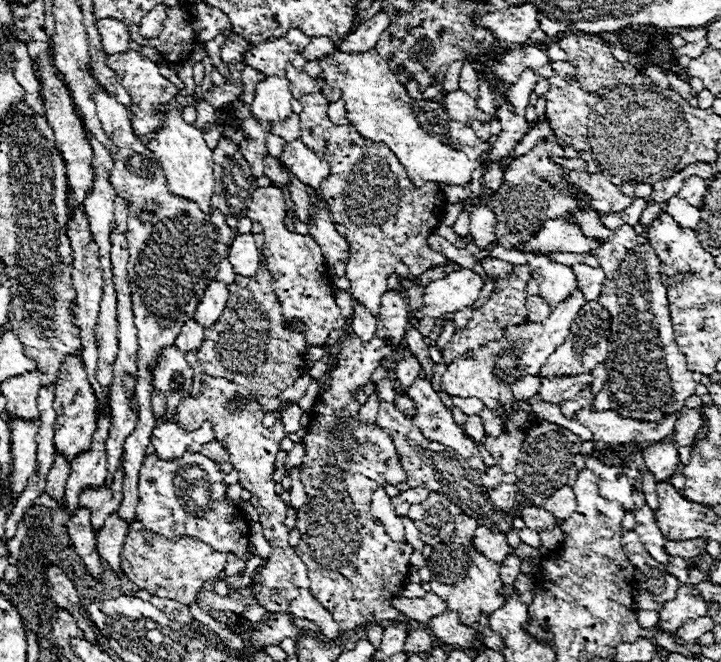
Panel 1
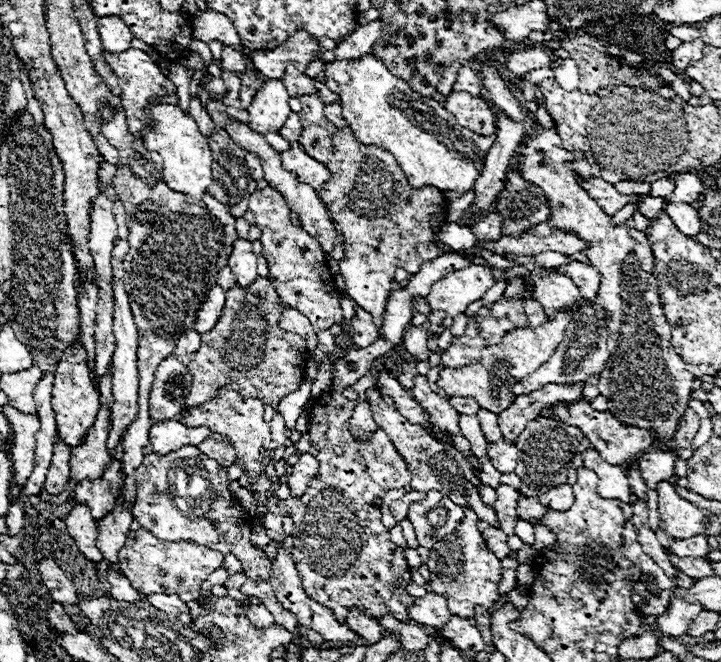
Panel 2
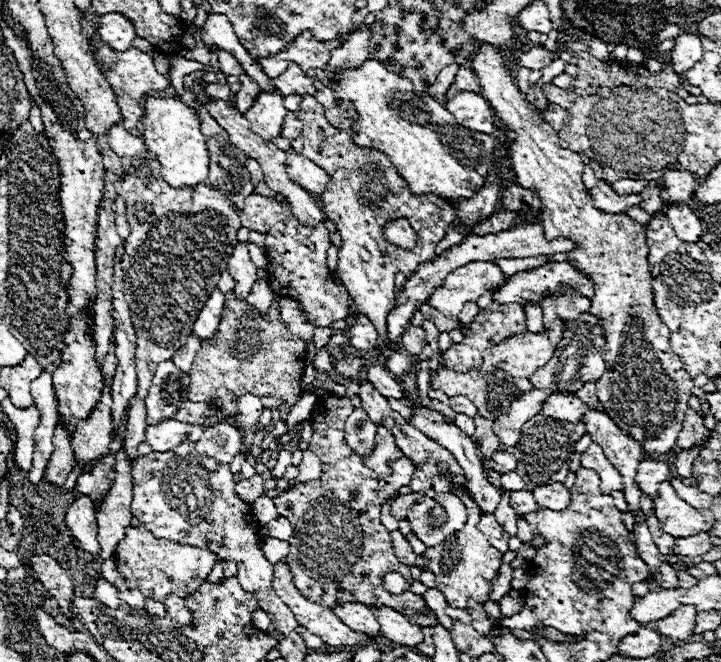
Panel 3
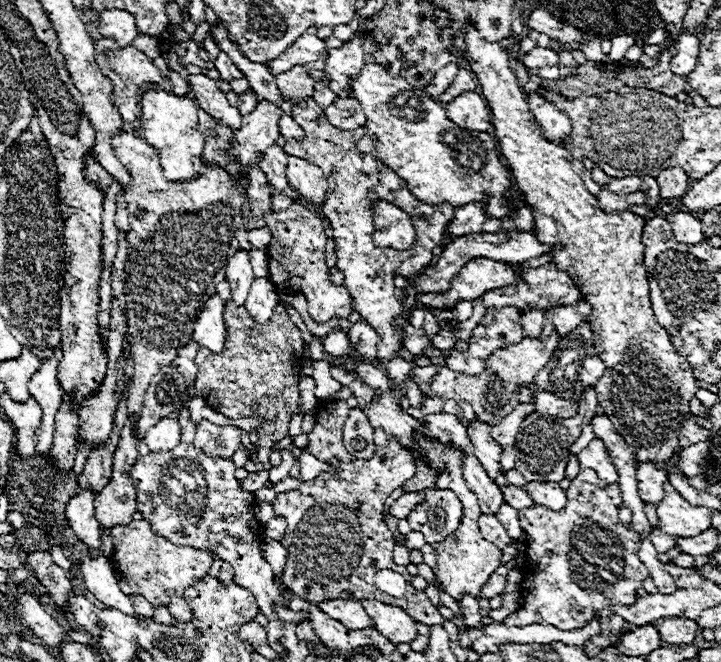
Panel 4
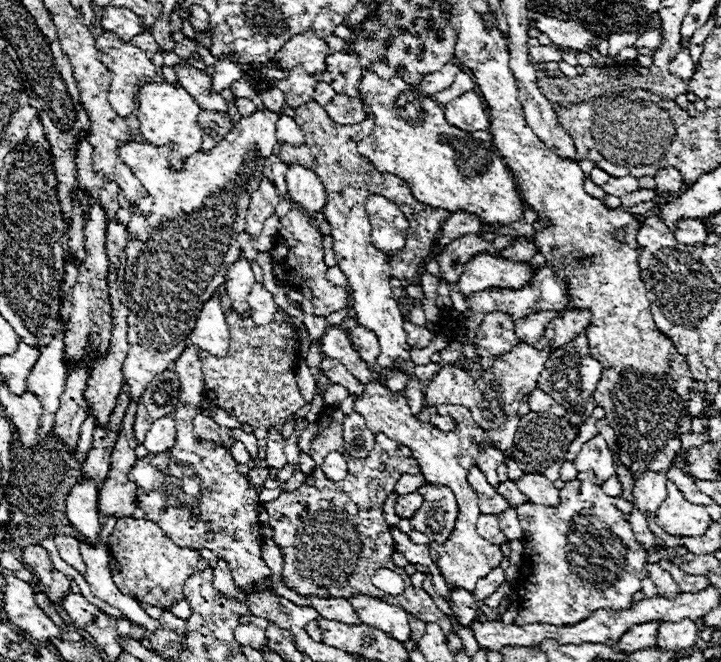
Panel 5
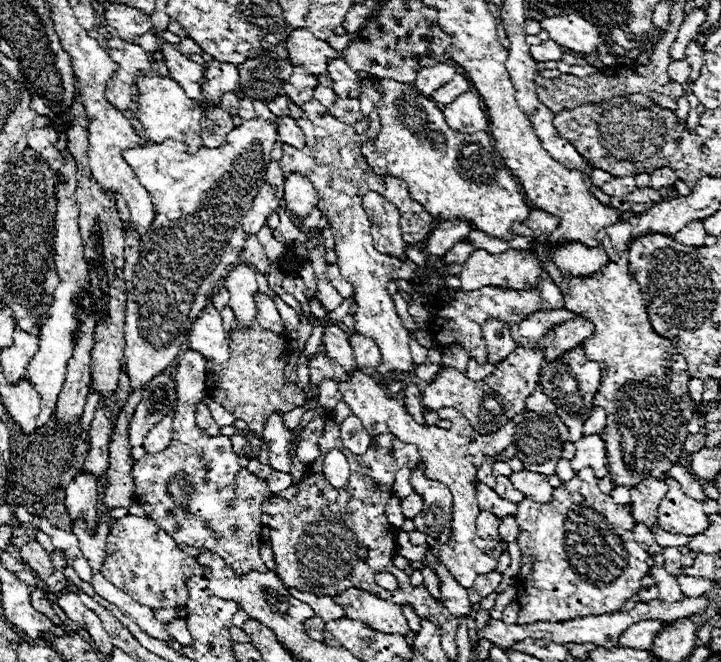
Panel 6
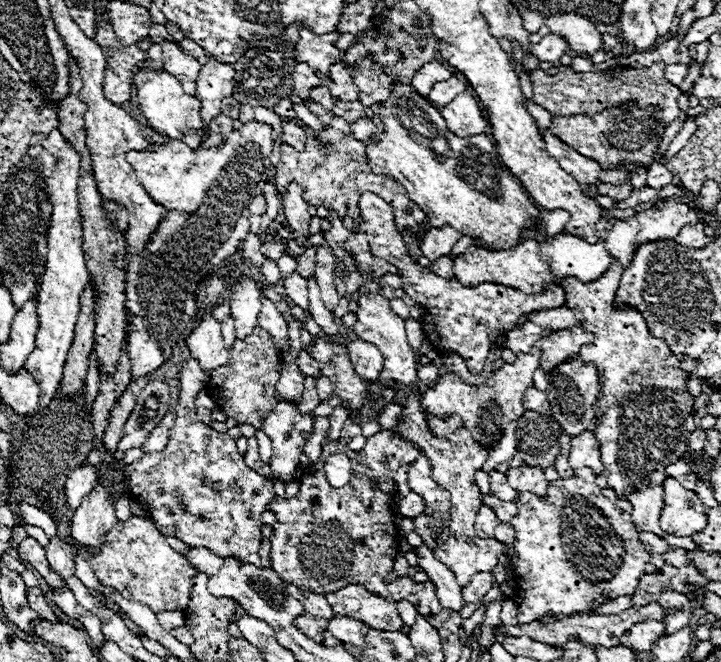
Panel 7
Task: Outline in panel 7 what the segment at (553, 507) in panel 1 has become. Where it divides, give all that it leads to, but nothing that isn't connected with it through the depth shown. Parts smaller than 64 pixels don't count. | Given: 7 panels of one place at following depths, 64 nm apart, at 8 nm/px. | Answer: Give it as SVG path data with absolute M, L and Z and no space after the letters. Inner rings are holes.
M528 466L510 468L506 476L508 476L508 484L512 484L512 488L516 488L518 492L532 492L542 498L548 492L548 482L540 468L528 468Z

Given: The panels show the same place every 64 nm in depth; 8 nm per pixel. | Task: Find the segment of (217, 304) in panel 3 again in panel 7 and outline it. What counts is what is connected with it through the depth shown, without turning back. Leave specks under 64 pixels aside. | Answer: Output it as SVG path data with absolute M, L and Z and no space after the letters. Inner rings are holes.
M206 312L198 326L192 330L192 334L186 340L188 350L192 356L200 360L200 366L204 366L204 374L210 376L210 372L218 366L228 364L228 350L224 346L224 338L220 332L220 322L212 316L212 312Z

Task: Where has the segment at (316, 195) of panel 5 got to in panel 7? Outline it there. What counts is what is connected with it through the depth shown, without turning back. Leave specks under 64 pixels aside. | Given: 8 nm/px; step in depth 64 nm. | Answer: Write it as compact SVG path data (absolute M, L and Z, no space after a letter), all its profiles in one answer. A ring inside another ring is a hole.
M290 182L286 188L286 194L282 196L282 210L284 210L284 224L290 226L298 234L298 242L304 244L308 240L308 204L302 198L304 190L298 182Z

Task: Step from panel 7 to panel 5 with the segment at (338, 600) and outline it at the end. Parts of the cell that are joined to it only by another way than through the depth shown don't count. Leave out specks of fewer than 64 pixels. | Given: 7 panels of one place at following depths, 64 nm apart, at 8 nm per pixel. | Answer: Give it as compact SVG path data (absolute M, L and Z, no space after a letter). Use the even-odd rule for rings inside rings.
M362 594L350 600L352 600L352 606L358 610L360 620L364 620L364 624L380 628L386 636L398 642L410 640L412 630L408 622L408 612L404 612L404 608L382 602L372 596L362 596Z

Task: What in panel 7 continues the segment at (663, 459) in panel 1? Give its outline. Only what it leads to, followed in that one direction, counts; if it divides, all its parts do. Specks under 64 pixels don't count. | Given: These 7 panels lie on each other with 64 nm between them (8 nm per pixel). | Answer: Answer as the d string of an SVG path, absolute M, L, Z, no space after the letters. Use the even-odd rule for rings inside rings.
M646 486L642 490L636 490L628 496L628 502L632 504L632 520L638 530L652 532L656 536L662 534L658 520L664 504L664 488L662 486Z

